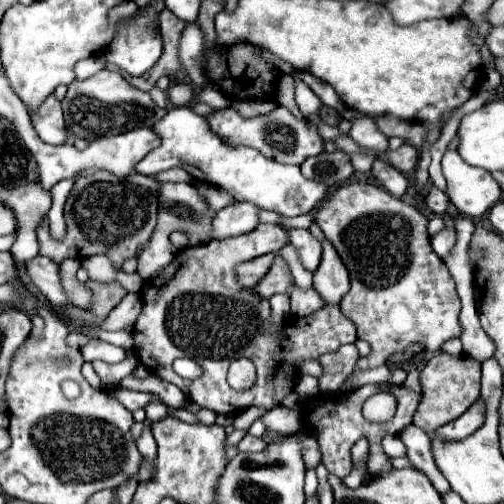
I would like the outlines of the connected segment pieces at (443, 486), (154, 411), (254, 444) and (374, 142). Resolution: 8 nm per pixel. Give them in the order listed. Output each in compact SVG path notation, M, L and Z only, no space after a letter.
M414 424L406 426L400 434L402 442L406 444L408 448L408 458L410 462L422 470L434 484L434 488L440 492L440 494L448 494L450 492L450 484L444 480L442 472L436 468L434 464L434 456L432 456L432 442L430 442L430 436L426 432L422 432L420 428L416 428Z
M152 400L144 410L146 410L146 418L150 422L156 422L156 420L160 420L160 418L164 418L168 414L168 406L162 404L160 400Z
M246 434L246 436L238 442L238 452L262 452L266 446L268 446L266 440L254 438L254 436Z
M362 116L362 118L356 118L350 122L352 128L350 128L350 136L364 148L370 148L370 150L376 150L380 156L386 152L388 148L388 138L378 130L376 122L368 116Z

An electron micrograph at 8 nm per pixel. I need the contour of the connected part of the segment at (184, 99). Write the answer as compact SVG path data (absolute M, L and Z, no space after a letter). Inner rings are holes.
M174 82L166 94L168 94L168 102L172 106L190 106L196 96L196 88L186 82Z

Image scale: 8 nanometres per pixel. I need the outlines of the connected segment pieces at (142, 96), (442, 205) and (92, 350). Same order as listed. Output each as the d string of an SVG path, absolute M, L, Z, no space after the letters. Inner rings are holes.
M100 70L86 80L74 80L68 86L66 98L62 100L62 110L70 138L82 138L86 142L118 136L140 126L154 126L166 116L166 108L156 108L148 92L132 88L118 72L110 70ZM98 102L108 106L98 106Z
M436 186L430 188L426 196L426 204L434 214L448 214L450 212L450 198L444 190L438 190Z
M90 338L90 342L82 348L82 354L84 354L86 362L104 360L108 364L114 364L114 362L122 362L126 358L124 348L118 348L118 346L112 346L108 342L102 342L100 338Z

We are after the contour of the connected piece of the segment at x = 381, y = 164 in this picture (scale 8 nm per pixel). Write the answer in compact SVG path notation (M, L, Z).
M374 160L372 164L372 172L374 172L374 178L380 182L380 184L392 184L392 186L384 186L392 196L396 198L402 198L406 194L406 178L400 170L396 170L394 166L390 166L388 162L384 160Z

